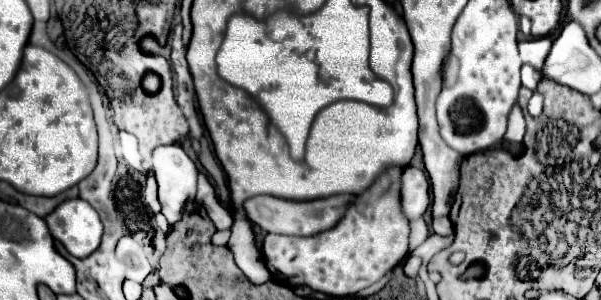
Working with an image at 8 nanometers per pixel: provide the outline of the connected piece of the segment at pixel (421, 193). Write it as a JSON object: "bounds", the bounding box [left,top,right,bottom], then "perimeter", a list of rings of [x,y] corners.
{"bounds":[401,166,429,220],"perimeter":[[[407,166],[401,174],[401,208],[407,220],[417,220],[429,206],[429,180],[419,168]]]}

